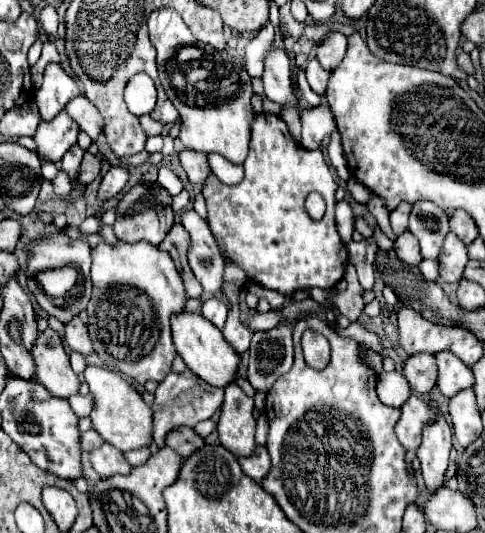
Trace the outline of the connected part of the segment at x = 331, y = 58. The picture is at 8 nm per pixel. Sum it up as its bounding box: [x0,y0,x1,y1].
[316,32,346,72]

